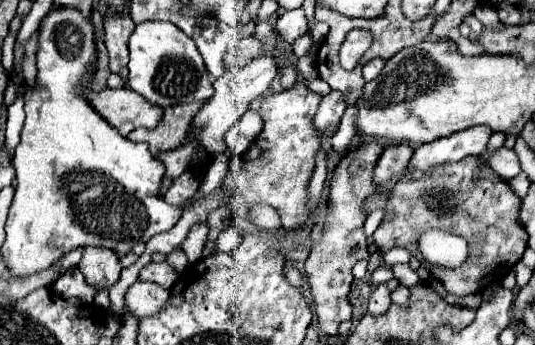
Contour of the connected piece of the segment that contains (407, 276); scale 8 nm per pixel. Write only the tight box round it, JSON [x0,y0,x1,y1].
[392,264,424,288]

